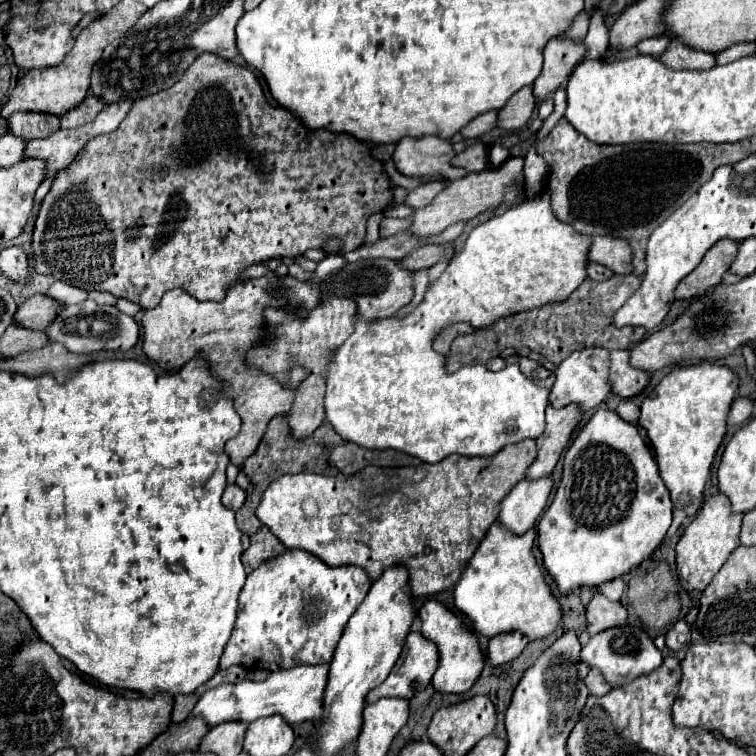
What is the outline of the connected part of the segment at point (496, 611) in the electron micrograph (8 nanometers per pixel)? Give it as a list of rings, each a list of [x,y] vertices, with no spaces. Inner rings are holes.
[[[492,524],[486,538],[466,564],[454,586],[454,606],[466,614],[474,630],[486,638],[522,632],[528,640],[546,638],[560,622],[560,606],[544,582],[540,566],[532,554],[536,532],[512,536],[500,524]]]

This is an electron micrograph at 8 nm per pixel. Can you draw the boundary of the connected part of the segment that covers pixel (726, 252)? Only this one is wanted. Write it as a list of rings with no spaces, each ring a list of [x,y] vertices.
[[[724,238],[724,240],[716,242],[706,252],[702,262],[678,284],[676,300],[684,300],[684,298],[692,298],[696,294],[704,294],[708,288],[720,284],[722,274],[728,270],[734,256],[736,256],[736,242],[734,240]]]

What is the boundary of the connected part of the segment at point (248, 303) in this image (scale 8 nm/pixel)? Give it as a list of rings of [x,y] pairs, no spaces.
[[[270,272],[262,278],[250,278],[250,280],[244,280],[242,284],[234,284],[222,302],[200,302],[194,296],[190,296],[188,292],[176,288],[176,290],[168,290],[156,308],[144,310],[144,316],[142,316],[142,330],[144,330],[142,350],[150,360],[154,360],[164,370],[180,370],[194,356],[200,356],[212,364],[212,370],[224,382],[226,396],[232,400],[238,416],[242,418],[242,428],[240,428],[238,436],[228,440],[224,446],[224,452],[228,454],[228,458],[234,466],[242,466],[242,462],[250,454],[254,454],[262,434],[266,432],[268,422],[278,414],[286,414],[290,410],[292,398],[294,398],[292,392],[288,388],[284,388],[278,380],[272,380],[268,374],[256,372],[244,364],[244,352],[248,352],[252,346],[256,346],[264,336],[262,328],[260,328],[264,324],[264,318],[260,318],[262,310],[264,310],[264,306],[312,308],[312,304],[316,304],[316,300],[320,300],[320,296],[316,290],[312,292],[310,284],[300,282],[296,278],[290,278],[290,276],[274,276],[274,272]]]

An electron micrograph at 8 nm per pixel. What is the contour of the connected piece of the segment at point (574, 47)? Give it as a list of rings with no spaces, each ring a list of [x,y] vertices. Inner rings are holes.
[[[552,38],[544,48],[544,68],[536,82],[532,84],[534,96],[538,100],[548,98],[558,86],[566,82],[574,66],[582,62],[582,56],[584,56],[582,42]]]

